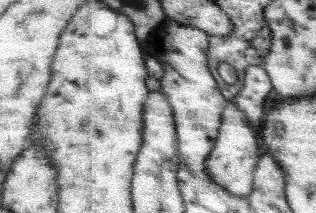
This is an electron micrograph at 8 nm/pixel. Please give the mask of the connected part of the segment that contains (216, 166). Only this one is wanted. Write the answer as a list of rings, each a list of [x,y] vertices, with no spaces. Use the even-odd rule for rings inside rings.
[[[231,99],[224,114],[224,126],[221,127],[220,138],[207,163],[211,179],[223,184],[233,194],[248,196],[256,189],[256,168],[263,159],[261,155],[263,150],[259,144],[260,134],[257,134],[255,129],[244,109],[239,108],[234,99]]]

